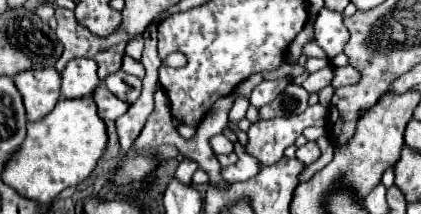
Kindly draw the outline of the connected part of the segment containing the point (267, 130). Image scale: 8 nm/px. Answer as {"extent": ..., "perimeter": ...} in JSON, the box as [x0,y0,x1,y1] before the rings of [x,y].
{"extent":[244,105,326,167],"perimeter":[[[312,105],[300,115],[258,121],[248,129],[248,143],[244,145],[244,151],[256,157],[260,167],[274,165],[284,157],[284,149],[296,141],[304,127],[326,125],[326,115],[326,107]]]}

